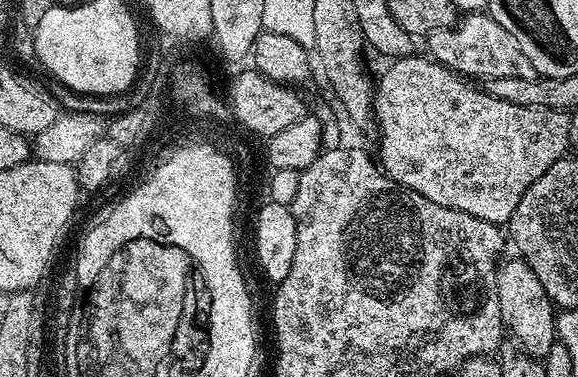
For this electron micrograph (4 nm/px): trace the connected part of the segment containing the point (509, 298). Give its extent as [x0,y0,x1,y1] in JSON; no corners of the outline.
[496,256,557,360]

